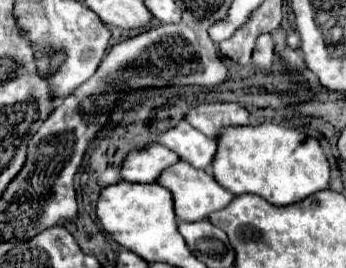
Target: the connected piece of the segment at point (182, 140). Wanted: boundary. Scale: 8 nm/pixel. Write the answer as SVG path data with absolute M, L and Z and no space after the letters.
M181 121L173 129L161 133L157 141L175 151L183 161L205 171L211 169L211 163L217 153L217 141L203 135L187 121Z

